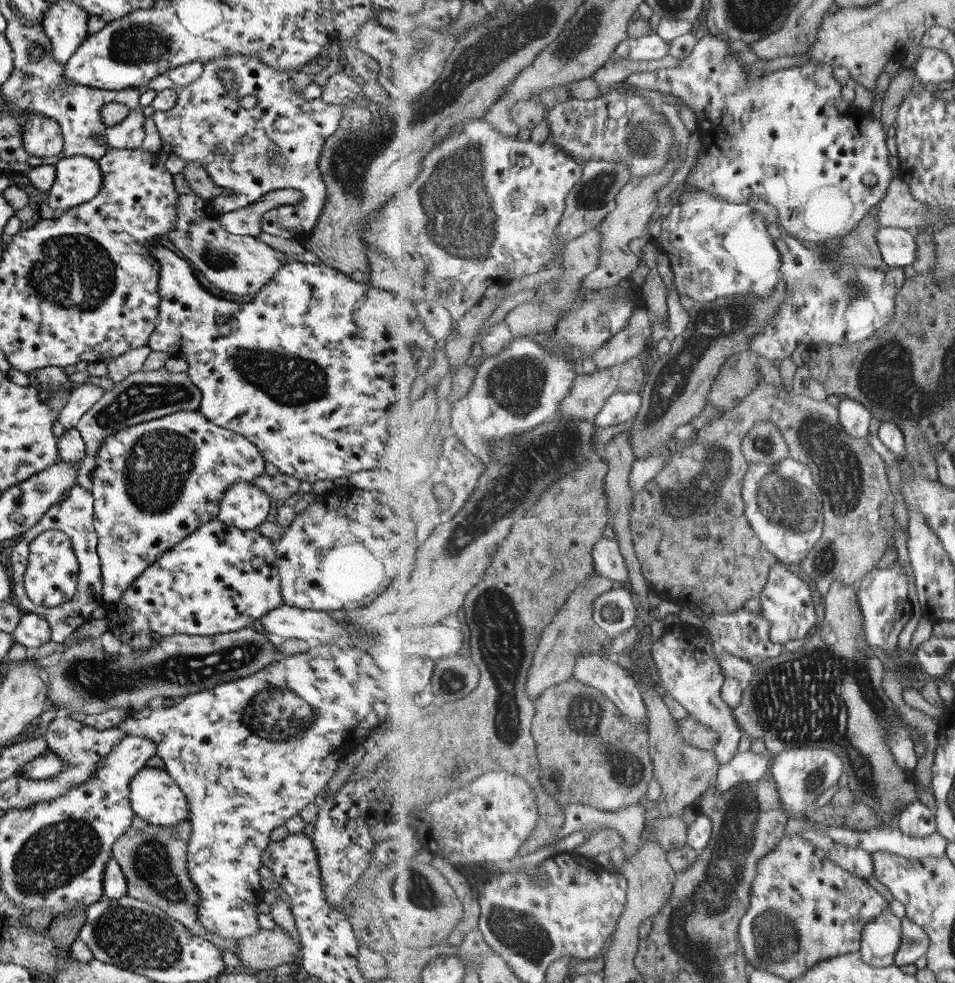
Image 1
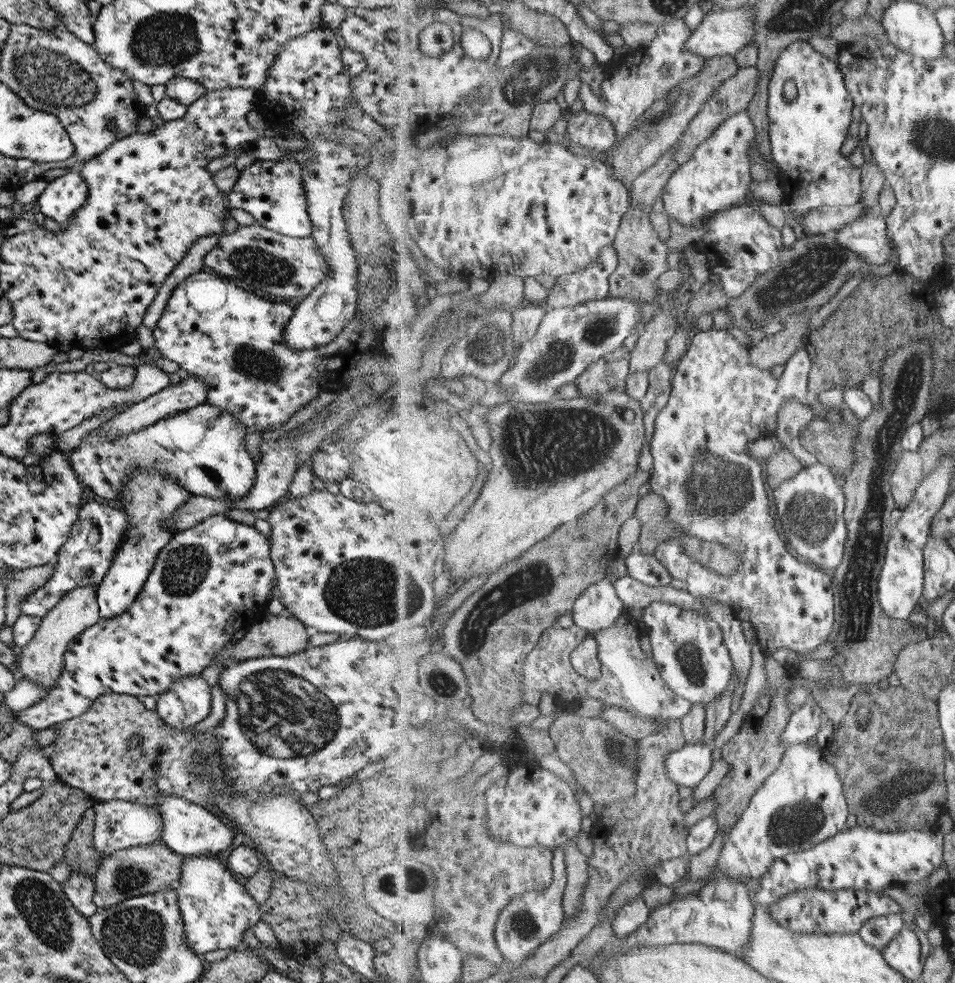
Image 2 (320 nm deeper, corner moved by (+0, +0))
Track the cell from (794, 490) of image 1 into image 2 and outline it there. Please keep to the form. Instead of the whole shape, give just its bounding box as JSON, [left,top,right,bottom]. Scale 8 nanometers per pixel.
[767,462,849,570]

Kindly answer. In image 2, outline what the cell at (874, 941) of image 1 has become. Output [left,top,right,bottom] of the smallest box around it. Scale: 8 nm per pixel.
[858,913,903,952]

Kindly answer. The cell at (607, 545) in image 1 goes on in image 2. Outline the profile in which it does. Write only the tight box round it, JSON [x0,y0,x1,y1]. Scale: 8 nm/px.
[625,549,674,586]

